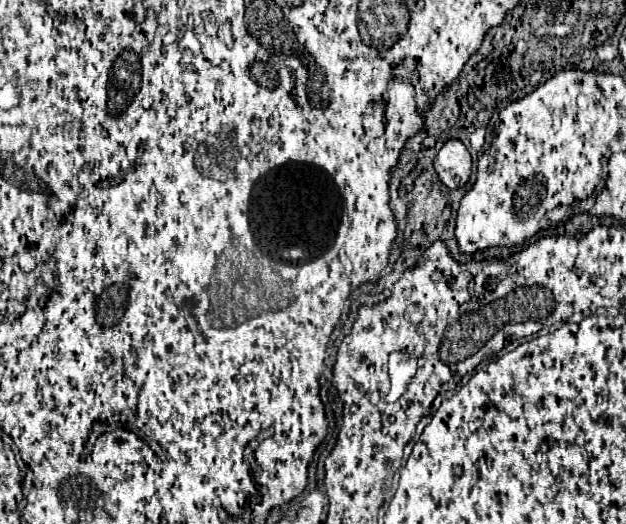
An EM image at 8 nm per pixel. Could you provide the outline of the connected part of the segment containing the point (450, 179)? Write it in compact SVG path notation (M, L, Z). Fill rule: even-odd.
M447 140L435 156L435 170L447 188L461 188L471 176L471 156L461 140Z

